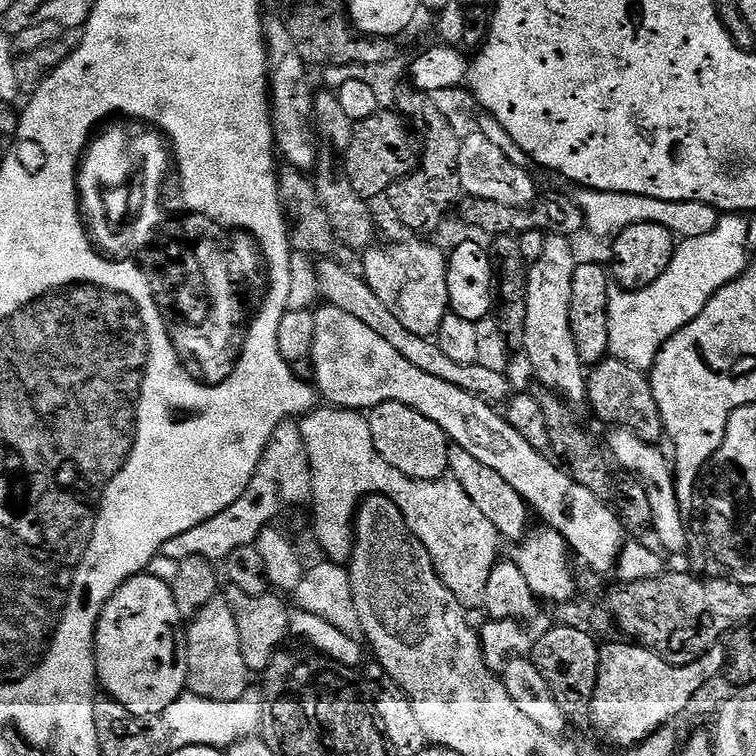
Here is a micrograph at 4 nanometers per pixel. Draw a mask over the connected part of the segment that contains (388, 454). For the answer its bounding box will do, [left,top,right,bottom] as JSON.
[367,402,448,480]

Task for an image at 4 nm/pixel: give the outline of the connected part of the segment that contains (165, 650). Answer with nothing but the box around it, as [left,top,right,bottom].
[96,575,188,716]

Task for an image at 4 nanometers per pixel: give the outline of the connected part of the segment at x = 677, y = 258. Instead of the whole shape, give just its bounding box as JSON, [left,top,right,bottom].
[608,214,750,370]

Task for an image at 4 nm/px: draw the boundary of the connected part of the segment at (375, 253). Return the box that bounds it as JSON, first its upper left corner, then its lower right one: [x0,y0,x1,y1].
[364,240,450,337]

